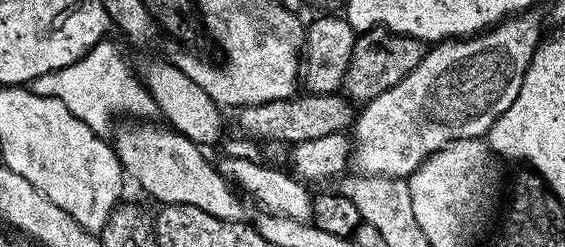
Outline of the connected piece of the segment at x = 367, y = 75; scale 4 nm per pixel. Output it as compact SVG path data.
M384 27L359 33L352 49L351 64L344 74L343 93L358 104L376 99L382 92L394 88L394 84L398 84L410 72L414 72L425 53L425 43L417 38L408 38L405 34L394 34Z

